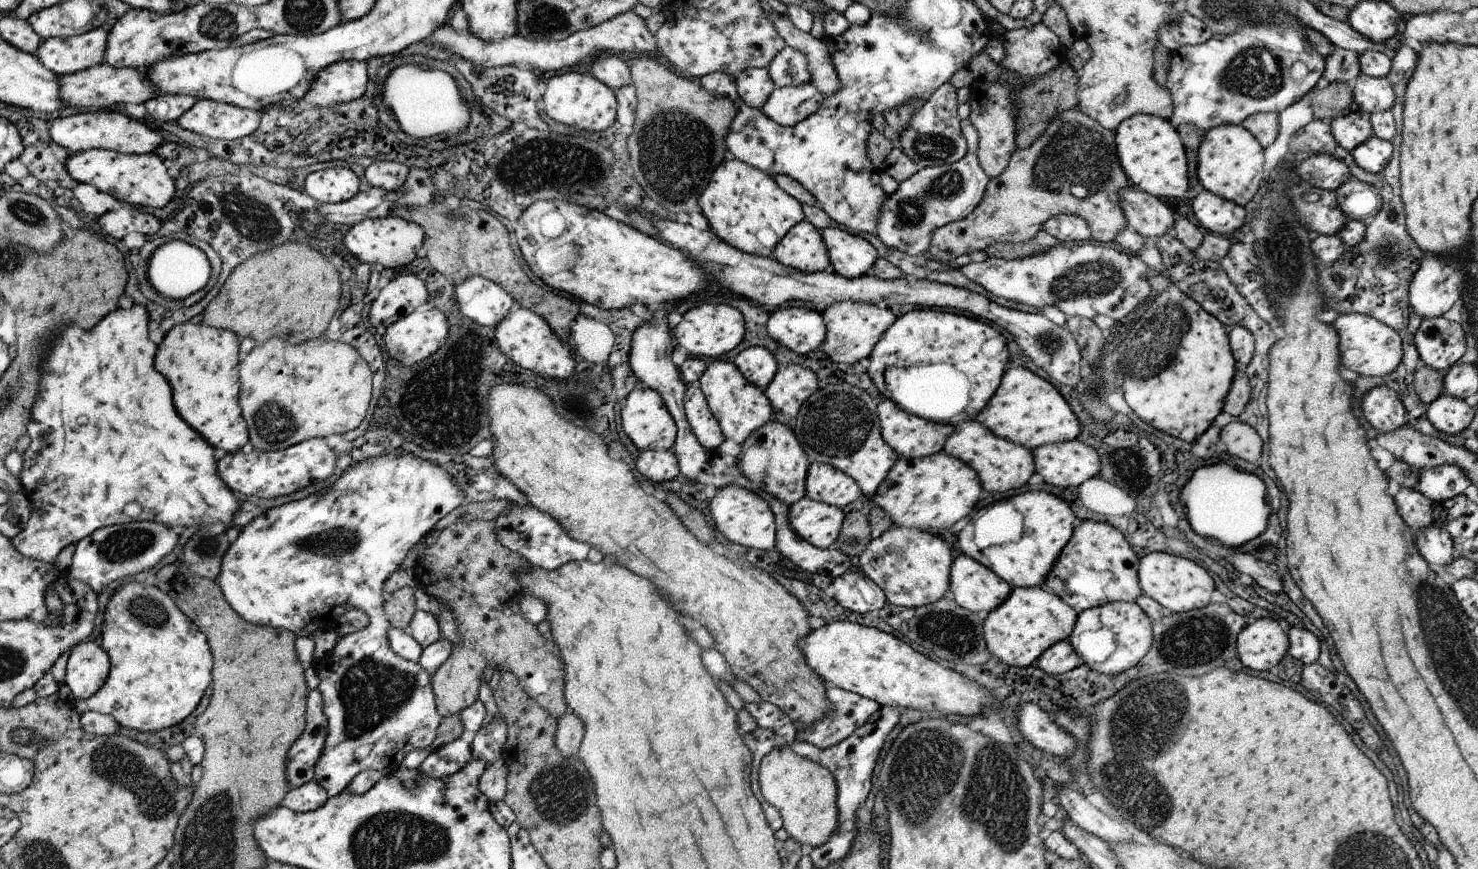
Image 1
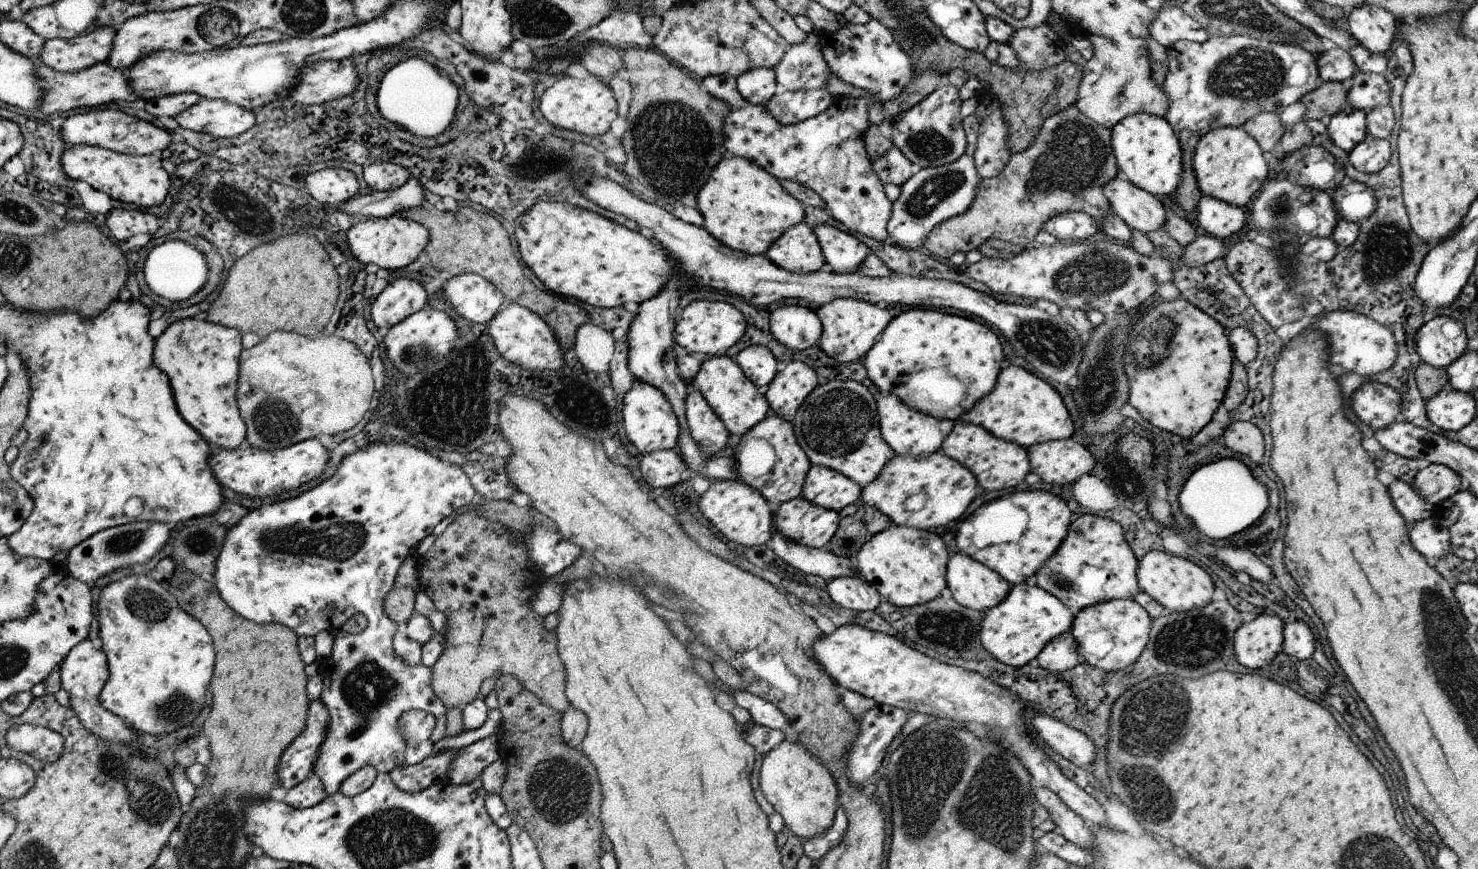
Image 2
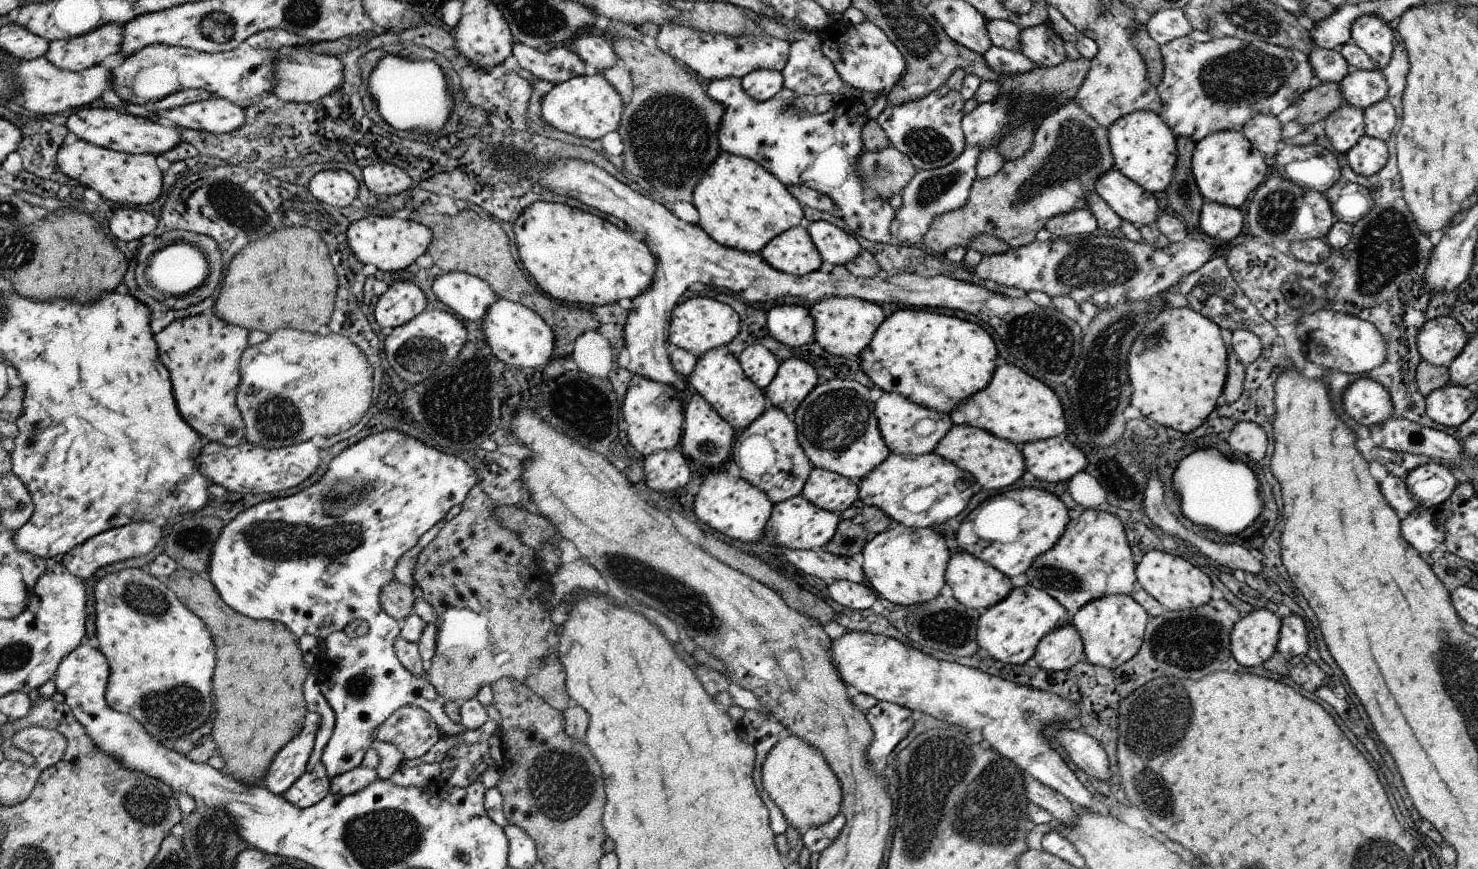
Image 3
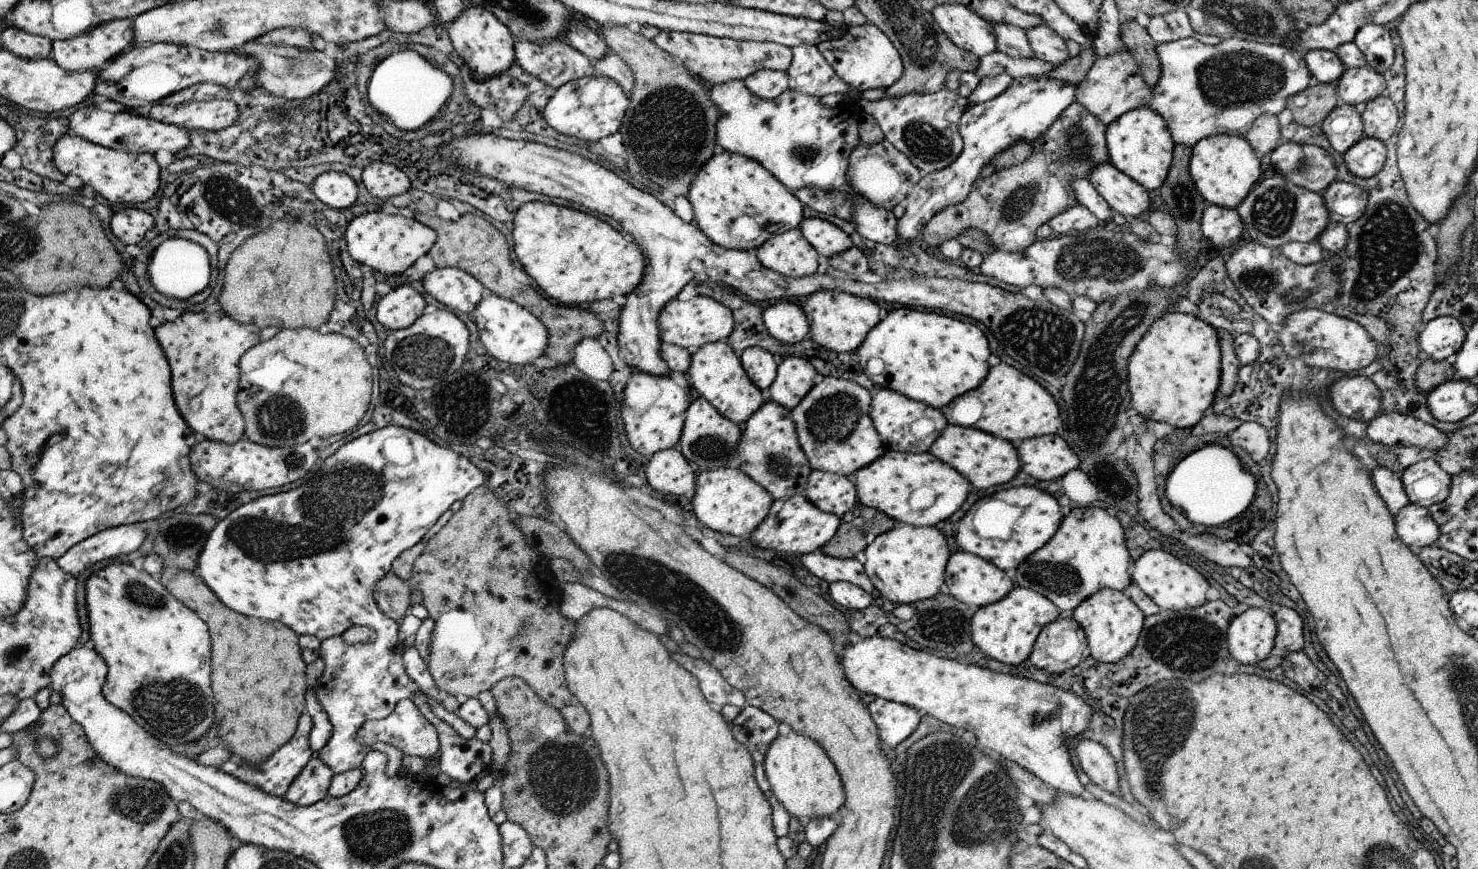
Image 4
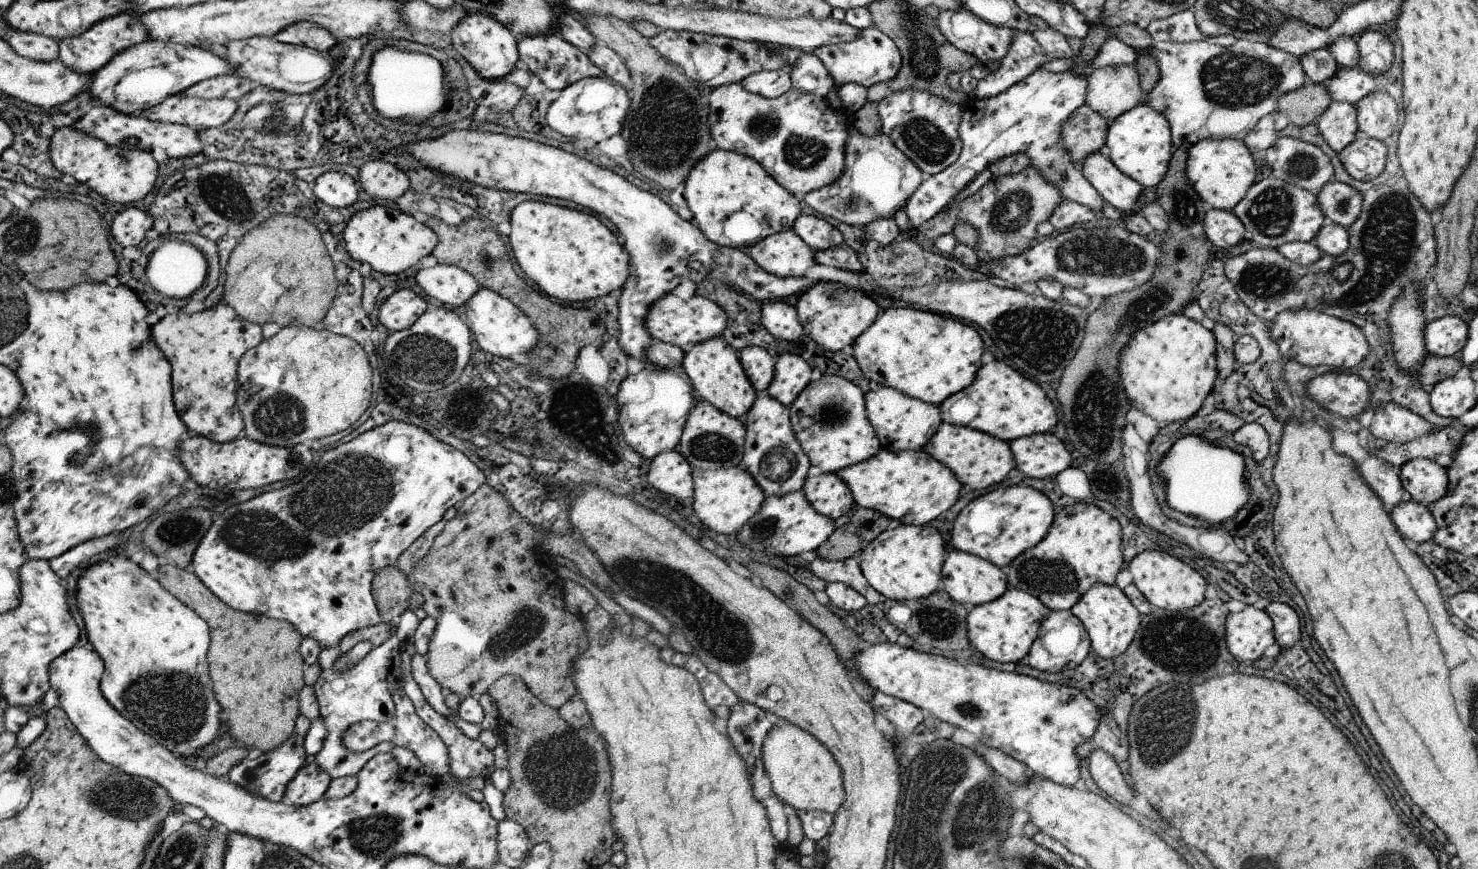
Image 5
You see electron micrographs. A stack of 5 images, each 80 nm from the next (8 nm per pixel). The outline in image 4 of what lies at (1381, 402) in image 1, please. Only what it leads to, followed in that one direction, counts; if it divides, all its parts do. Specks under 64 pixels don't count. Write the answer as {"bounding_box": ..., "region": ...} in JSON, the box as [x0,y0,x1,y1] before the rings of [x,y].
{"bounding_box":[1330,374,1382,424],"region":[[[1348,374],[1331,382],[1330,396],[1334,408],[1346,418],[1368,424],[1382,413],[1381,391],[1365,376]]]}

